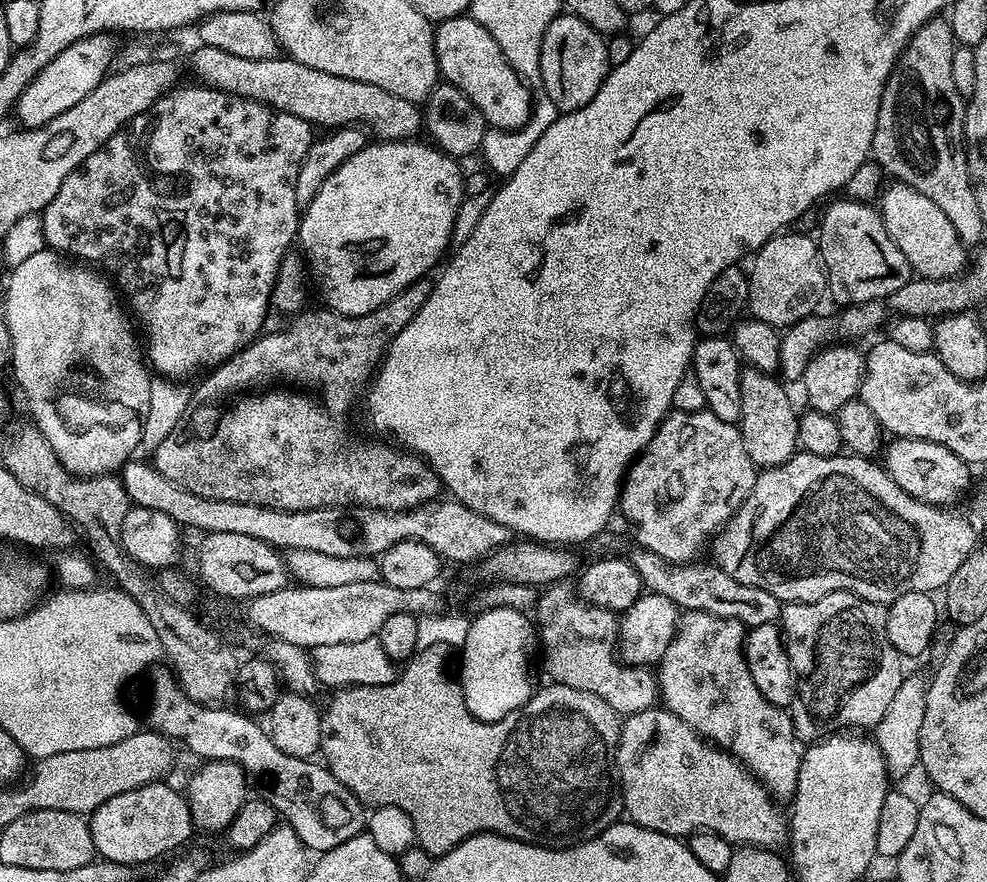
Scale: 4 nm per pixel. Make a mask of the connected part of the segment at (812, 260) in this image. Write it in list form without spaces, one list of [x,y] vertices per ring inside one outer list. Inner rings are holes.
[[[788,230],[768,240],[751,257],[748,278],[747,311],[753,317],[777,330],[785,330],[817,311],[820,299],[826,296],[824,264],[820,261],[820,245],[815,239]]]

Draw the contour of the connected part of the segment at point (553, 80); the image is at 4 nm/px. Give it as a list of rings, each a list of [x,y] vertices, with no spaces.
[[[561,14],[554,18],[554,22],[550,22],[542,38],[540,84],[548,91],[545,92],[547,99],[554,101],[561,113],[585,108],[594,94],[598,94],[609,71],[605,37],[582,22],[582,18],[571,14]]]

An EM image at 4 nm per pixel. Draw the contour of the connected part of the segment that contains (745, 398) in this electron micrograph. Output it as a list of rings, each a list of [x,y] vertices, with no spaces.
[[[751,366],[745,367],[740,374],[742,414],[738,427],[744,439],[746,454],[750,454],[753,464],[760,470],[784,464],[798,451],[800,438],[798,411],[796,412],[783,386],[785,387],[775,375],[759,372]]]

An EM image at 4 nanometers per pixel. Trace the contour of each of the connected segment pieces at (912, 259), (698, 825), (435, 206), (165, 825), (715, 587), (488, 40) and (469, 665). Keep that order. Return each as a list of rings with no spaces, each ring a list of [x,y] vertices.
[[[892,182],[878,197],[878,211],[884,220],[890,238],[906,254],[908,264],[917,277],[926,279],[950,279],[965,271],[969,263],[969,249],[958,238],[950,218],[926,198],[926,194],[915,192],[907,184]]]
[[[653,706],[623,717],[616,747],[616,775],[624,796],[624,812],[631,823],[667,836],[687,838],[693,832],[716,832],[734,846],[780,850],[790,840],[790,824],[776,813],[773,797],[760,779],[748,771],[731,752],[713,746],[678,714]]]
[[[411,139],[365,143],[328,175],[318,194],[303,209],[298,244],[304,247],[307,267],[311,275],[312,272],[316,275],[320,292],[328,303],[325,305],[331,311],[361,316],[378,310],[378,306],[390,302],[390,298],[409,288],[415,280],[425,279],[428,271],[441,263],[440,255],[449,251],[456,215],[460,203],[466,200],[465,177],[453,157],[431,143],[416,143],[420,142]]]
[[[153,782],[146,786],[138,786],[138,790],[126,790],[126,794],[118,794],[118,798],[110,798],[110,802],[102,802],[102,806],[98,806],[90,813],[88,829],[96,851],[103,859],[133,866],[144,864],[147,860],[156,860],[159,856],[182,847],[194,834],[189,801],[183,791],[175,792],[168,782]]]
[[[643,550],[631,553],[630,559],[638,570],[645,589],[670,598],[679,609],[730,617],[739,620],[746,628],[772,624],[781,617],[782,602],[774,598],[769,591],[758,590],[758,586],[746,586],[742,582],[734,582],[734,578],[730,578],[730,574],[726,574],[721,568],[715,566],[706,568],[698,562],[669,564],[668,561],[660,559],[658,554]]]
[[[471,15],[455,16],[441,20],[435,25],[436,61],[440,75],[447,83],[460,88],[474,106],[484,116],[489,129],[502,132],[519,132],[524,123],[532,117],[534,96],[531,96],[529,85],[517,74],[514,66],[506,62],[506,54],[494,42],[491,34]]]
[[[489,608],[479,613],[476,621],[468,624],[468,633],[462,641],[462,668],[464,664],[464,676],[462,675],[462,687],[464,689],[464,701],[470,710],[484,722],[494,722],[506,718],[514,710],[518,710],[530,699],[534,691],[534,683],[528,677],[528,655],[534,648],[534,624],[528,620],[523,611],[518,608]]]

